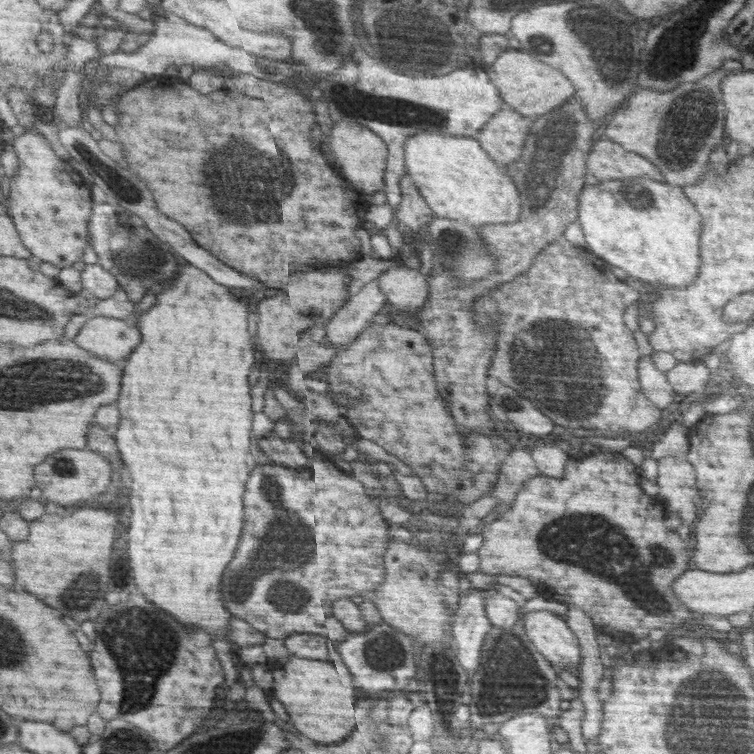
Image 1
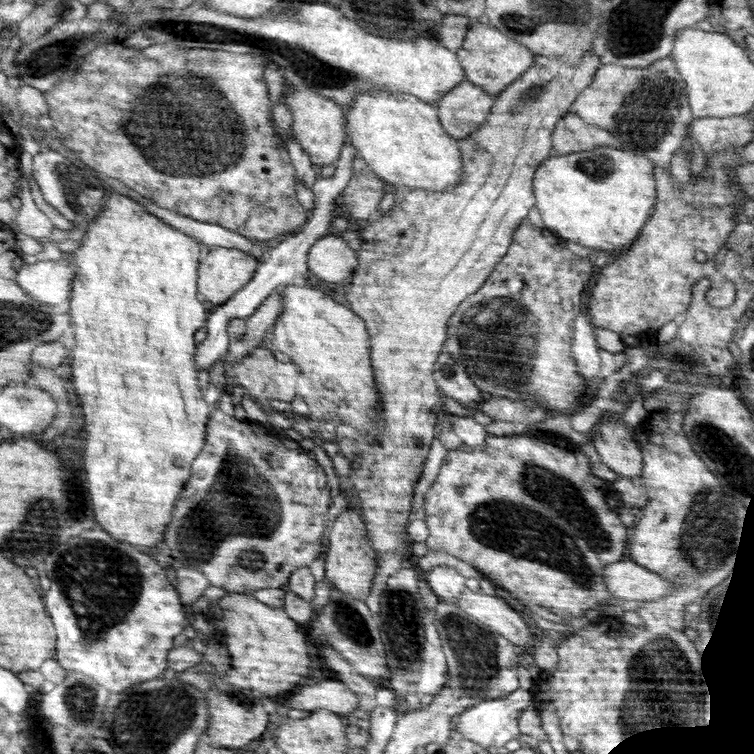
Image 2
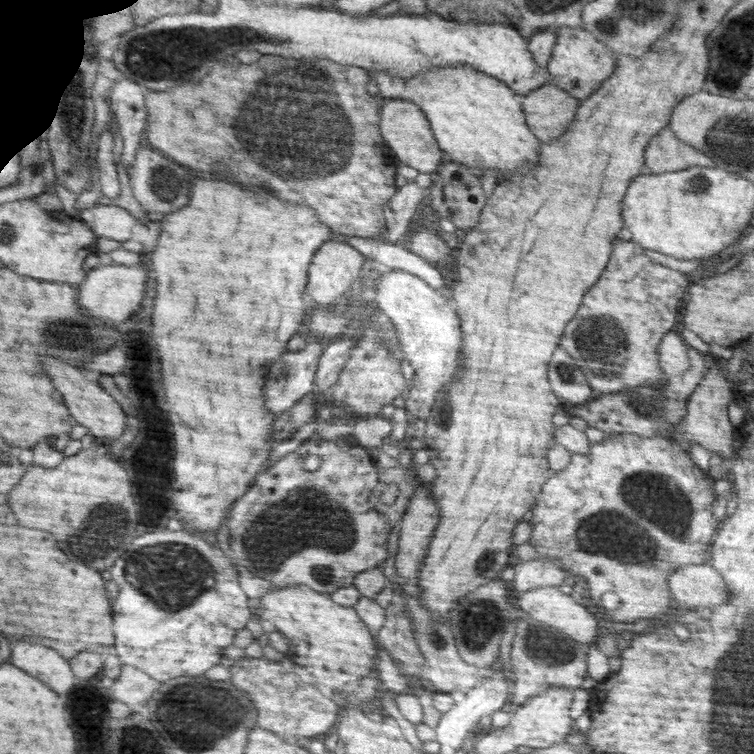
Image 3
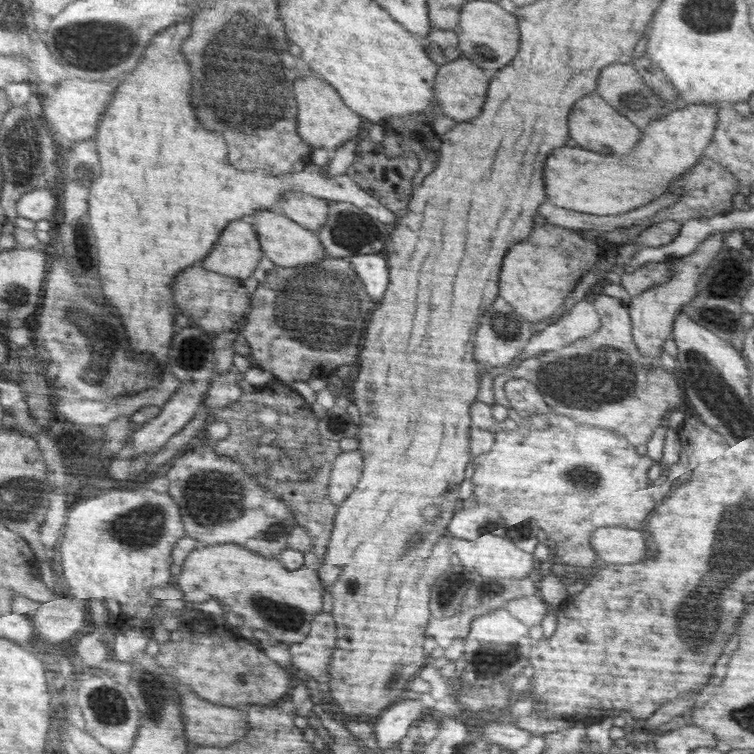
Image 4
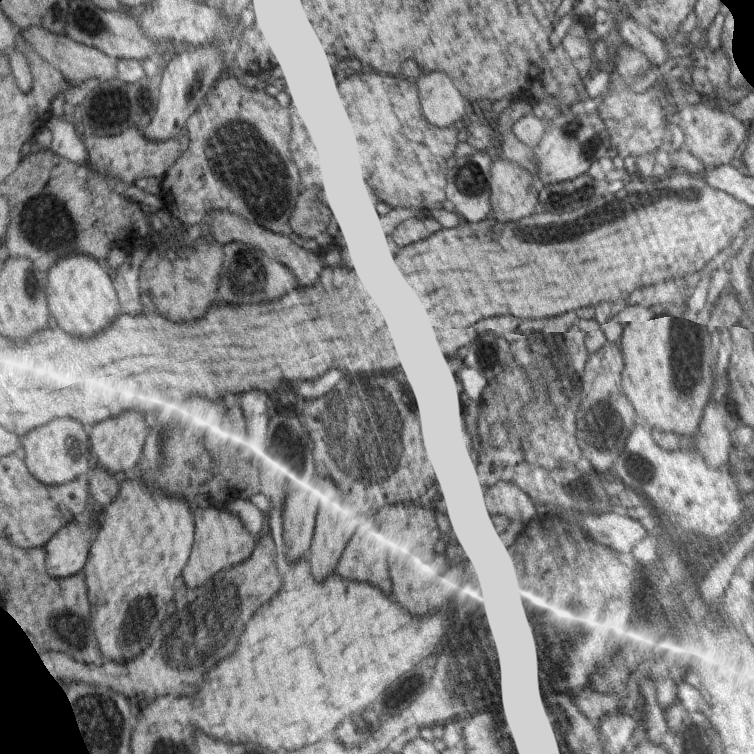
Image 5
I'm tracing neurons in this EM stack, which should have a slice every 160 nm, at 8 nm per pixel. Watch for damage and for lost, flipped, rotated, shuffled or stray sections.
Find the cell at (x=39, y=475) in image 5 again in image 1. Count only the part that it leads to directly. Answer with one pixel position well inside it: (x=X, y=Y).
(x=526, y=85)

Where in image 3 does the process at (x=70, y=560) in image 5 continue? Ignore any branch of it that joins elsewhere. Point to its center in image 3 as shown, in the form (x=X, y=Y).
(x=177, y=49)

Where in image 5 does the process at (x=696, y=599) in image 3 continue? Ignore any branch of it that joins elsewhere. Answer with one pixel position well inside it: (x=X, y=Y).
(x=443, y=103)

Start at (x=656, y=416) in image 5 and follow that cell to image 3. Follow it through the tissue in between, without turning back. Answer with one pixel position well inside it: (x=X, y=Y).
(x=331, y=639)

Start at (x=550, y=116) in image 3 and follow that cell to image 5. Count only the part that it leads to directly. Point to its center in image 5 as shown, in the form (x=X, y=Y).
(x=117, y=442)

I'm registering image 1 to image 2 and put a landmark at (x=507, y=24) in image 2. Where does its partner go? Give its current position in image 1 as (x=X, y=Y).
(x=534, y=46)

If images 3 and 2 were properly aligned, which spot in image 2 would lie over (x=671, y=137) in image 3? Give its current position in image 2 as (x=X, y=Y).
(x=573, y=117)

